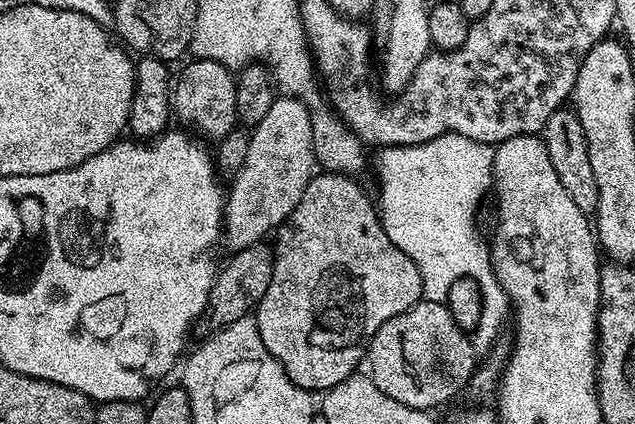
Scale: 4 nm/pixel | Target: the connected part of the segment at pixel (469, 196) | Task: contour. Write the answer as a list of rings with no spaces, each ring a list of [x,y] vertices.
[[[442,134],[433,140],[429,140],[425,144],[413,144],[412,146],[384,146],[378,151],[379,159],[374,159],[373,166],[379,169],[379,198],[377,194],[377,209],[381,215],[384,232],[389,236],[389,240],[393,240],[393,244],[397,248],[401,248],[401,252],[405,252],[405,256],[409,260],[413,260],[413,264],[417,264],[417,272],[421,272],[421,284],[423,285],[423,298],[428,302],[446,303],[447,293],[453,286],[453,282],[462,278],[472,278],[480,288],[480,296],[483,298],[483,307],[481,308],[480,322],[474,328],[470,335],[471,343],[475,349],[476,355],[486,356],[491,353],[496,342],[500,341],[503,325],[508,325],[509,315],[512,313],[511,301],[507,299],[507,294],[501,288],[501,284],[497,280],[495,271],[491,268],[491,252],[486,241],[479,239],[479,230],[475,227],[475,217],[479,214],[479,205],[483,202],[483,197],[488,197],[489,191],[493,186],[493,160],[495,159],[494,149],[488,143],[478,142],[477,140],[469,140],[469,136],[461,136],[460,134]]]

